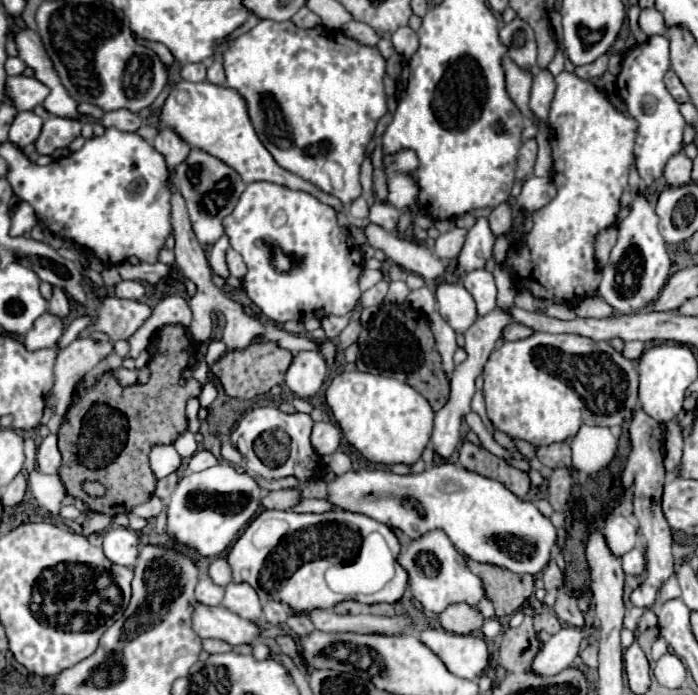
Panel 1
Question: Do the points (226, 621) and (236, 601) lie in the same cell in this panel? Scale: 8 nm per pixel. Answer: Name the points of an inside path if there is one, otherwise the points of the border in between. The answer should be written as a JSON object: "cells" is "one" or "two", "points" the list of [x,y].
{"cells":"two","points":[[222,604],[223,607],[236,613],[239,617],[247,619],[247,621],[259,623]]}

